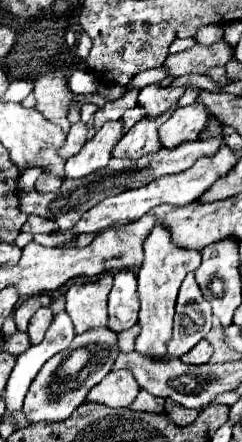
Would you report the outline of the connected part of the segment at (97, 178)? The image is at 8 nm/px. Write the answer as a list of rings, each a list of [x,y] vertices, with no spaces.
[[[216,136],[216,138],[210,138],[210,140],[194,140],[194,142],[184,142],[184,144],[178,144],[176,148],[168,150],[168,148],[160,148],[158,152],[152,152],[152,154],[146,154],[142,158],[136,158],[136,160],[118,160],[118,158],[112,158],[110,164],[102,170],[98,170],[96,174],[90,174],[88,178],[80,178],[80,180],[64,180],[60,190],[56,192],[48,192],[48,194],[42,194],[42,192],[36,192],[36,190],[30,190],[30,192],[24,192],[20,188],[20,178],[24,174],[24,168],[18,170],[18,180],[16,180],[16,198],[18,198],[18,208],[24,212],[24,214],[36,214],[36,216],[42,216],[42,218],[48,218],[48,220],[54,220],[58,222],[60,230],[70,230],[74,226],[74,222],[92,206],[96,206],[100,200],[108,198],[108,196],[116,196],[124,190],[130,190],[130,188],[140,188],[140,186],[146,186],[148,182],[164,176],[164,174],[178,174],[182,170],[188,170],[196,158],[200,156],[208,156],[208,154],[214,154],[218,150],[218,146],[222,144],[222,136]]]

